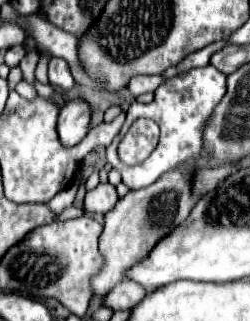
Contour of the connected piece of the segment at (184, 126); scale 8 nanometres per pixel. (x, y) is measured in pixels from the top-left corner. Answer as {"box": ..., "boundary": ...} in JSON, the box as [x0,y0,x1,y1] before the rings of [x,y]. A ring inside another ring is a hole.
{"box":[106,65,227,189],"boundary":[[[211,65],[199,67],[199,69],[191,69],[191,71],[183,73],[183,75],[167,79],[155,91],[155,99],[151,103],[147,103],[147,105],[145,103],[137,103],[137,101],[131,103],[131,107],[127,109],[127,119],[125,119],[123,129],[119,131],[119,135],[113,139],[113,143],[106,149],[107,163],[111,163],[111,167],[121,173],[123,183],[129,189],[141,189],[141,187],[147,187],[147,185],[155,183],[163,173],[175,171],[179,167],[187,167],[189,161],[201,159],[205,125],[213,117],[213,111],[221,103],[225,91],[227,91],[227,75],[223,75],[221,71],[217,71]],[[141,117],[153,119],[161,127],[159,145],[155,147],[155,151],[141,165],[127,167],[117,157],[117,145],[123,139],[123,135],[127,133],[127,129],[133,125],[133,121],[137,121]]]}

